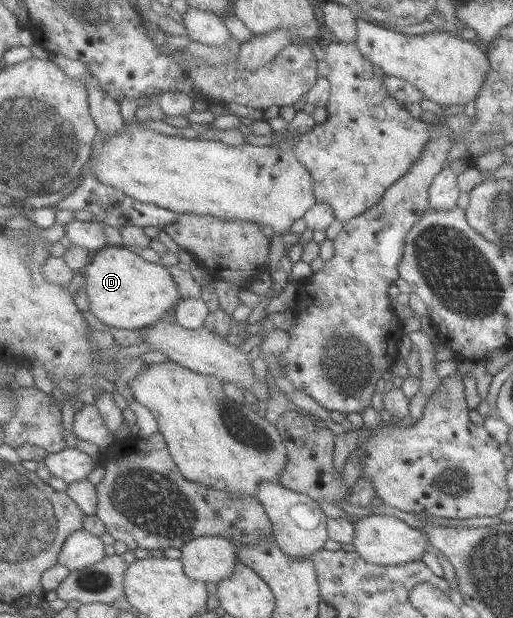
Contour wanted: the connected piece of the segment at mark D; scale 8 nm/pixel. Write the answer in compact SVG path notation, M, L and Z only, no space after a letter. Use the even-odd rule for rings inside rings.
M106 246L102 251L95 252L83 275L91 313L101 323L117 329L151 327L164 314L176 311L182 300L179 285L168 268L160 262L148 262L128 248Z

